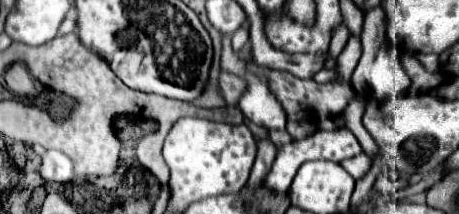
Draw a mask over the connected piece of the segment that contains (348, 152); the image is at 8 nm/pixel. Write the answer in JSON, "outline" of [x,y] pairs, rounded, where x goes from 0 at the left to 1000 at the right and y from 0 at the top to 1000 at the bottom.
{"outline":[[[725,603],[725,612],[691,612],[656,659],[634,659],[617,687],[608,687],[608,715],[595,752],[595,780],[590,799],[582,808],[582,827],[573,836],[573,874],[590,902],[625,902],[634,855],[638,855],[638,827],[647,808],[647,790],[660,771],[660,752],[682,752],[682,743],[708,743],[708,752],[730,752],[730,762],[743,762],[747,743],[765,743],[773,724],[782,724],[791,696],[782,678],[782,659],[773,650],[773,631],[760,612],[760,603]]]}

